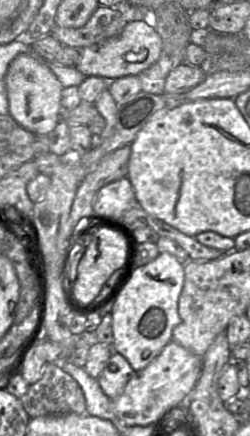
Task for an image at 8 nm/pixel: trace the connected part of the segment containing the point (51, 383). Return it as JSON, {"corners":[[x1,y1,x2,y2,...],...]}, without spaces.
{"corners":[[46,363,41,378,19,399,30,418,87,414,80,385,57,363]]}

